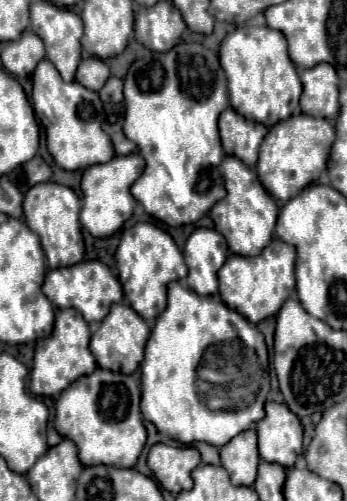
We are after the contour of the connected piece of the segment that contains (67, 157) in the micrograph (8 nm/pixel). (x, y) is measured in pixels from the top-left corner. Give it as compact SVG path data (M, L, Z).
M42 59L32 73L32 107L46 129L46 147L54 163L66 171L86 169L92 163L108 163L114 149L110 137L100 127L100 97L96 91L80 87L80 83L64 83L56 67Z

